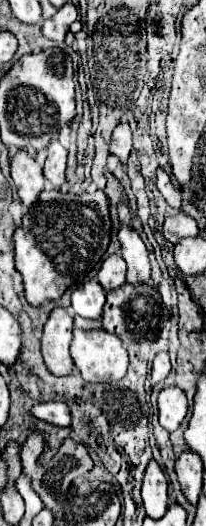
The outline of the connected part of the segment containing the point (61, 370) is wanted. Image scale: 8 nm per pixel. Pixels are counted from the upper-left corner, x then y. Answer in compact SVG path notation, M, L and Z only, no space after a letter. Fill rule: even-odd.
M57 307L51 311L41 337L45 365L57 377L69 375L75 367L69 355L71 341L73 341L73 317L63 307Z

